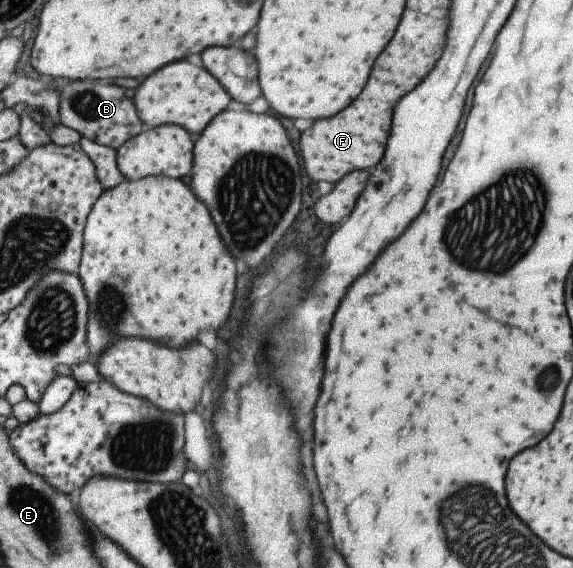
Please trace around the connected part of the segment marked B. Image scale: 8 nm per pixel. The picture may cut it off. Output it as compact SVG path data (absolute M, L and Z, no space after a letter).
M50 78L49 88L55 89L59 98L60 124L79 133L97 145L107 146L117 151L129 138L140 134L144 127L137 117L135 106L131 99L125 96L123 88L93 80L85 81L56 81Z

